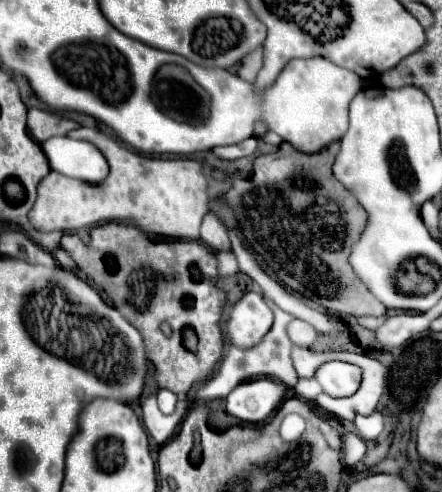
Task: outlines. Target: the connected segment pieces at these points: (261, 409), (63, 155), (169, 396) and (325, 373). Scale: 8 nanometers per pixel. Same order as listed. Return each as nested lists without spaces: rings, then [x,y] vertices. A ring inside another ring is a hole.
[[[254,379],[240,383],[228,395],[228,413],[246,423],[260,423],[284,403],[288,387],[274,379]]]
[[[52,137],[42,143],[42,149],[50,161],[50,167],[62,175],[88,183],[100,183],[108,175],[108,161],[96,145],[88,141]]]
[[[160,389],[158,391],[158,405],[160,405],[160,411],[164,415],[170,415],[174,413],[174,407],[176,407],[176,395],[168,389]]]
[[[342,361],[324,363],[316,371],[316,381],[324,387],[324,393],[330,397],[350,397],[356,393],[362,381],[360,367]]]

